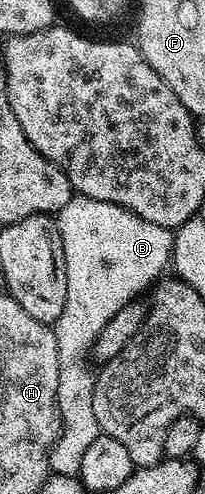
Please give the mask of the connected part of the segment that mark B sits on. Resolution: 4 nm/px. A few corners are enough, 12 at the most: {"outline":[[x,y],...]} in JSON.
{"outline":[[74,195],[56,214],[67,304],[58,477],[102,436],[99,335],[171,265],[174,230]]}

